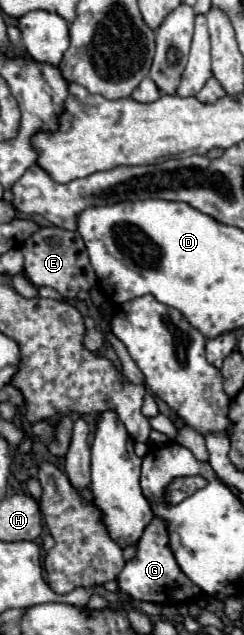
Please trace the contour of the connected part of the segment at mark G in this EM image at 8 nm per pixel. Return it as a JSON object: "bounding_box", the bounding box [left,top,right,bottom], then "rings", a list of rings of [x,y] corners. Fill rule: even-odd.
{"bounding_box":[118,517,202,605],"rings":[[[154,517],[150,521],[150,525],[144,529],[144,535],[140,537],[140,541],[136,545],[136,555],[120,571],[118,583],[120,583],[122,593],[126,593],[134,599],[140,599],[140,601],[150,601],[150,603],[160,603],[160,605],[190,603],[190,601],[198,601],[202,595],[200,587],[194,585],[178,567],[178,563],[170,551],[166,521],[160,517]]]}

